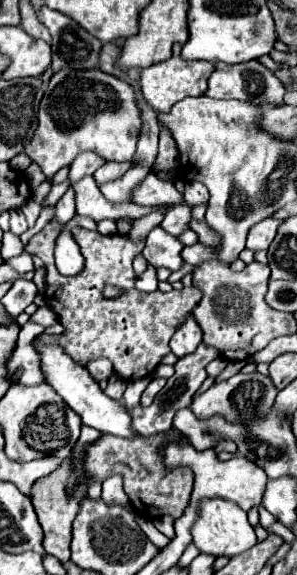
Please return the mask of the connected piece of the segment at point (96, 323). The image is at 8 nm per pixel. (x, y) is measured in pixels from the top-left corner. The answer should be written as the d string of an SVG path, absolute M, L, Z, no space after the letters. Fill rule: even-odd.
M50 221L25 246L29 254L37 254L39 258L45 260L47 268L45 300L47 306L59 316L59 322L65 328L63 334L42 333L36 339L43 344L61 346L65 354L77 360L81 366L87 366L91 360L97 358L109 358L115 372L123 380L137 380L153 374L163 356L171 352L169 340L175 328L201 300L201 290L191 286L171 292L151 292L151 294L139 292L135 288L135 272L131 272L133 268L131 264L133 258L143 250L143 242L131 242L127 236L121 234L103 236L99 232L85 230L81 226L75 226L71 232L85 256L85 268L77 276L63 276L57 270L54 259L55 241L61 228L62 225L58 222ZM109 284L121 288L123 294L117 298L105 298L103 290Z

